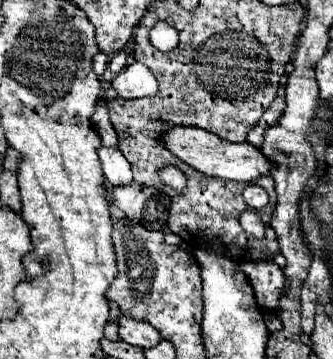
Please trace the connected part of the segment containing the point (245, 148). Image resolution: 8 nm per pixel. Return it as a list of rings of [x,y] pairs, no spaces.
[[[175,126],[159,136],[163,146],[179,156],[185,164],[195,168],[197,172],[203,172],[207,176],[217,176],[223,180],[235,180],[235,182],[255,182],[259,176],[269,174],[271,162],[263,156],[263,152],[247,142],[227,142],[207,130],[191,128],[191,126]]]

